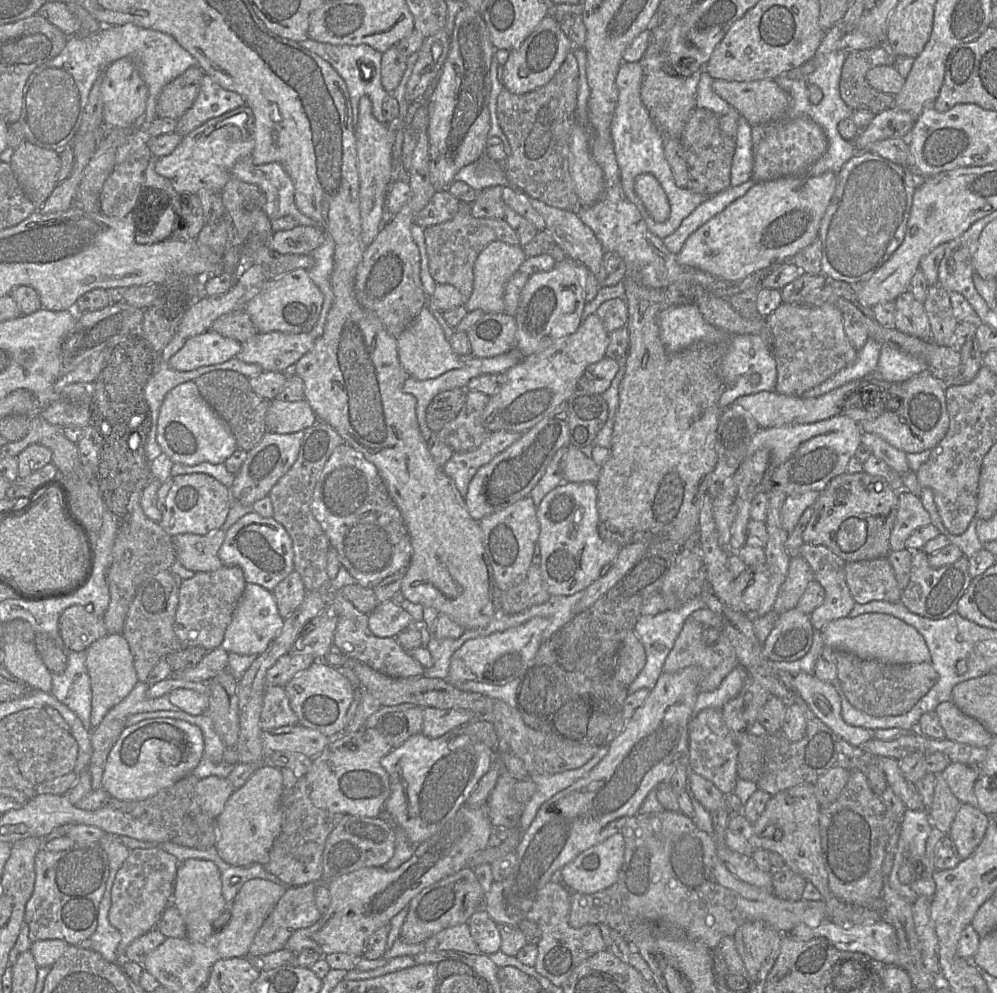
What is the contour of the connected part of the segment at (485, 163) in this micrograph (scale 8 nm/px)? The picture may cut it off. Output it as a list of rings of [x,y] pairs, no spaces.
[[[485,152],[475,162],[461,168],[454,181],[462,181],[477,192],[489,187],[510,187],[502,163],[491,159]]]

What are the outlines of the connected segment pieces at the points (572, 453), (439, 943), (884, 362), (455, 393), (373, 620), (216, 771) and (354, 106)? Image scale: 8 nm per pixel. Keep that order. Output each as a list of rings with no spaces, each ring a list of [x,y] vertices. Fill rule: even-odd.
[[[568,445],[560,462],[560,471],[564,481],[596,483],[601,466],[580,449]]]
[[[467,923],[458,924],[435,934],[424,942],[425,952],[444,950],[480,954],[481,951],[471,936]]]
[[[882,343],[874,375],[886,382],[903,382],[921,372],[928,372],[924,361],[912,357],[897,347]]]
[[[456,388],[436,395],[426,409],[426,423],[433,433],[440,431],[453,420],[466,401],[467,390]]]
[[[391,599],[379,603],[368,618],[370,631],[380,638],[396,638],[403,629],[413,622],[413,617]]]
[[[182,710],[154,711],[131,715],[127,718],[125,726],[132,726],[141,721],[156,718],[172,718],[189,722],[200,728],[204,738],[204,752],[197,767],[192,774],[199,780],[209,776],[227,778],[235,765],[223,761],[223,753],[227,749],[221,738],[215,732],[212,719],[205,713],[190,715]]]
[[[307,38],[298,43],[303,48],[309,50],[327,61],[344,80],[351,105],[352,117],[354,119],[354,127],[358,119],[358,105],[360,98],[364,95],[368,96],[372,102],[372,113],[376,120],[385,124],[389,128],[389,124],[382,114],[382,104],[385,98],[392,93],[388,93],[381,83],[381,57],[382,53],[373,49],[366,44],[360,45],[333,45],[329,43],[322,43]],[[360,65],[368,65],[372,67],[372,76],[369,80],[364,80],[361,76]]]

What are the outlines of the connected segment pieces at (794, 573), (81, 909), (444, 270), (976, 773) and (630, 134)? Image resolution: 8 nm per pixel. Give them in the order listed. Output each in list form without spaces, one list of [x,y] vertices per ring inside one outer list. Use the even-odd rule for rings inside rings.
[[[801,556],[792,557],[787,576],[779,588],[773,611],[779,615],[795,608],[808,584],[814,580],[814,573],[808,562]]]
[[[99,843],[75,844],[71,849],[52,852],[42,847],[35,856],[35,884],[25,907],[24,923],[29,926],[31,943],[59,939],[69,945],[85,945],[97,928],[99,904],[109,876],[109,863]]]
[[[463,202],[451,220],[425,228],[424,240],[431,277],[437,284],[449,284],[458,289],[464,304],[472,294],[473,268],[480,252],[494,241],[520,244],[516,231],[505,219],[475,218],[471,215],[470,204]]]
[[[950,763],[941,775],[960,803],[977,806],[974,784],[981,775],[980,765]]]
[[[623,62],[620,65],[616,76],[618,101],[612,119],[611,136],[625,196],[637,207],[649,231],[663,239],[672,234],[680,226],[681,222],[710,196],[692,192],[688,188],[681,188],[676,184],[664,153],[664,137],[650,119],[648,111],[641,101],[642,79],[643,69],[639,62]],[[643,173],[652,174],[658,180],[668,198],[670,215],[664,222],[656,222],[649,215],[643,202],[635,192],[635,179]]]

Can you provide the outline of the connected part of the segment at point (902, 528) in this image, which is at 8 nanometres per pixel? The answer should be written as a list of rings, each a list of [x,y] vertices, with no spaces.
[[[901,490],[898,498],[898,510],[890,535],[891,551],[906,548],[905,542],[915,530],[931,524],[930,515],[923,507],[920,497]]]

